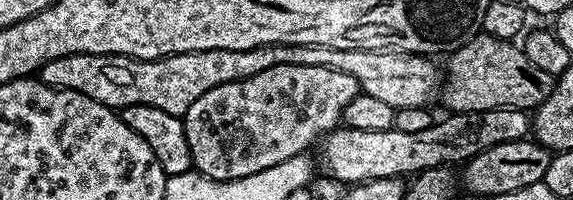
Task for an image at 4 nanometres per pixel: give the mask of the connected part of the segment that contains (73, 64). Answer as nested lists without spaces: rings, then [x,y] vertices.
[[[275,44],[274,46],[266,46],[265,48],[255,48],[254,50],[202,50],[201,52],[183,52],[177,56],[163,56],[160,60],[136,60],[132,56],[107,56],[106,54],[70,54],[66,58],[54,58],[54,62],[50,62],[45,68],[40,69],[38,79],[43,84],[50,84],[53,88],[65,88],[66,90],[74,90],[78,94],[86,94],[86,98],[94,98],[94,102],[102,102],[108,108],[123,110],[134,106],[135,104],[145,104],[146,106],[158,106],[158,110],[166,110],[166,114],[174,114],[183,118],[186,110],[190,110],[190,106],[194,106],[194,102],[198,98],[202,98],[202,94],[206,94],[206,90],[214,90],[214,86],[225,84],[226,82],[234,82],[242,78],[250,78],[254,74],[262,74],[262,70],[270,70],[270,66],[278,66],[279,64],[293,64],[294,66],[330,66],[334,70],[342,70],[342,74],[350,74],[350,78],[354,78],[354,82],[358,82],[361,92],[370,94],[374,98],[380,99],[381,102],[387,102],[391,108],[423,108],[431,105],[431,100],[437,99],[438,93],[442,88],[442,72],[436,69],[435,59],[429,58],[424,54],[415,52],[394,52],[379,48],[378,50],[330,50],[326,46],[290,46],[289,44]]]

